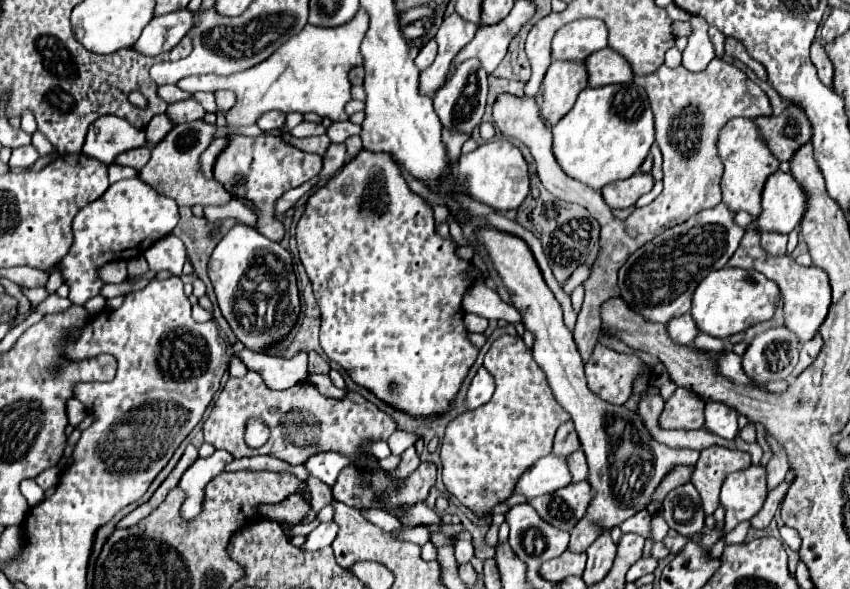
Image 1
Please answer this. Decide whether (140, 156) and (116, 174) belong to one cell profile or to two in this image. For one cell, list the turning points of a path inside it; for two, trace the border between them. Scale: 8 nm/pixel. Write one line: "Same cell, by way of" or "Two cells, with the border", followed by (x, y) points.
Two cells, with the border (114, 163), (118, 163), (120, 166), (129, 166), (130, 168), (135, 168), (138, 171)

